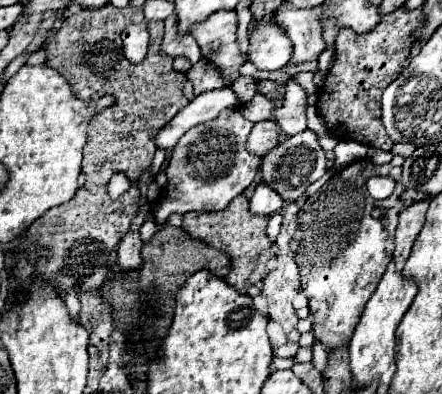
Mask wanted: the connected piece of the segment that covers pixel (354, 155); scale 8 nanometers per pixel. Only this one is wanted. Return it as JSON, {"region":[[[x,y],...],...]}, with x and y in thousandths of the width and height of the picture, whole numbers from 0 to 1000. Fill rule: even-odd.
{"region":[[[769,358],[756,378],[756,429],[778,429],[783,419],[792,419],[805,404],[824,404],[833,393],[833,373],[805,358]]]}

